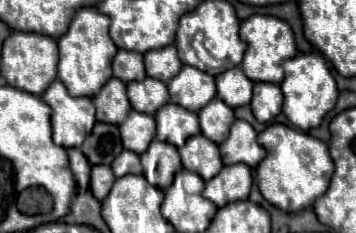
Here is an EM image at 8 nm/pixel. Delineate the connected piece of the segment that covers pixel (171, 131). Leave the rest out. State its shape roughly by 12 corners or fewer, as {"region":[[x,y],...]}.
{"region":[[168,102],[156,114],[158,140],[180,148],[200,134],[198,114]]}

